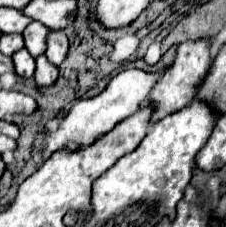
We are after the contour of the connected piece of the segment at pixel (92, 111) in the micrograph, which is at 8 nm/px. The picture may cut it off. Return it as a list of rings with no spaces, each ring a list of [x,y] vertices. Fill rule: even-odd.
[[[124,69],[118,75],[114,75],[110,79],[110,83],[106,85],[106,89],[90,99],[76,99],[72,109],[66,113],[66,117],[62,119],[62,123],[58,125],[56,133],[50,131],[46,135],[46,145],[44,149],[44,159],[50,157],[54,151],[68,147],[68,149],[76,149],[76,147],[86,147],[90,145],[94,139],[98,139],[100,135],[108,133],[116,123],[120,123],[122,119],[134,115],[138,111],[138,107],[148,99],[154,83],[160,79],[162,69],[158,71],[144,71],[144,69]]]

